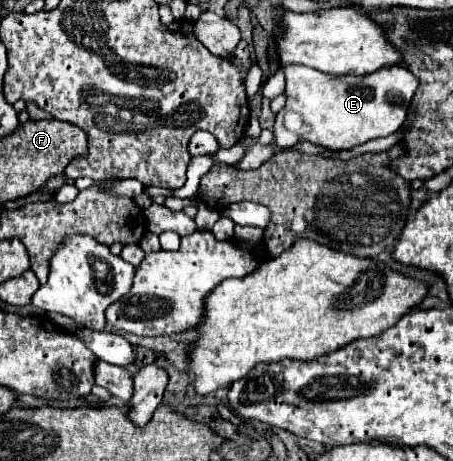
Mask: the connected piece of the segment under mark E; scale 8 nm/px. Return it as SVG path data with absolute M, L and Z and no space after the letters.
M300 64L282 68L286 76L286 106L276 116L274 140L270 146L286 150L300 140L310 140L330 150L352 150L368 140L384 138L404 126L418 78L402 66L366 76L336 78Z

